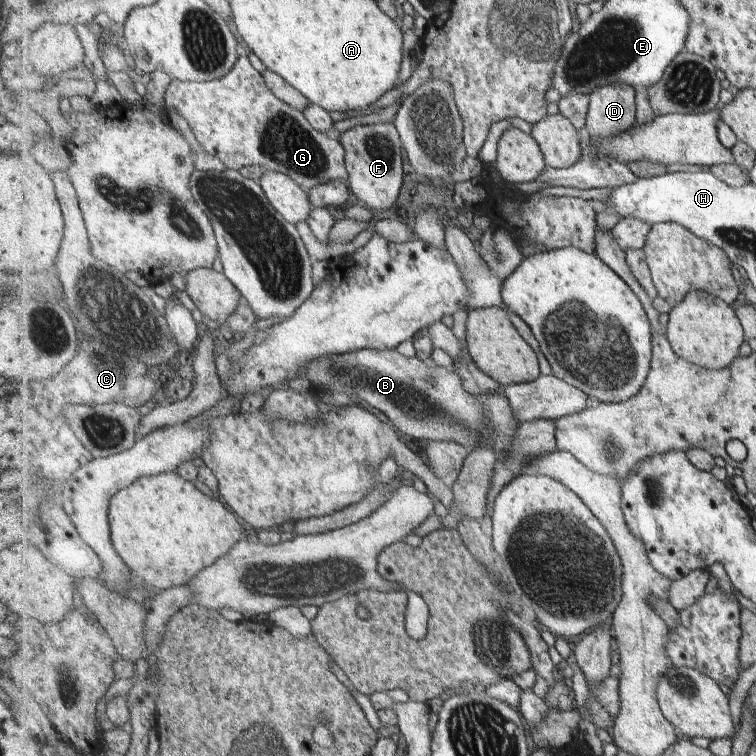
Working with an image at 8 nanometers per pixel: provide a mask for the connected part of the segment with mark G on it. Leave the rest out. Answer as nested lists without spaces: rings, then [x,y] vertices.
[[[241,53],[238,62],[223,78],[201,82],[172,78],[165,91],[165,110],[178,110],[203,150],[216,156],[227,168],[237,171],[243,166],[253,166],[258,171],[282,172],[307,192],[336,180],[349,186],[346,148],[341,140],[321,132],[304,111],[275,96],[247,55]]]

